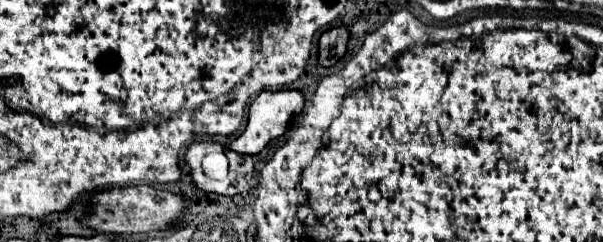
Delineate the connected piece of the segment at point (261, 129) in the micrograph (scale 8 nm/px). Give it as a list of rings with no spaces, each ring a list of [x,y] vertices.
[[[285,89],[285,91],[263,91],[263,93],[259,93],[257,99],[251,103],[249,123],[247,123],[243,135],[239,135],[239,137],[229,145],[229,149],[237,151],[237,153],[257,155],[271,139],[281,137],[281,135],[289,129],[293,117],[295,117],[297,113],[301,113],[303,107],[305,107],[305,97],[303,97],[301,91],[295,91],[295,89],[293,89],[293,91]]]

